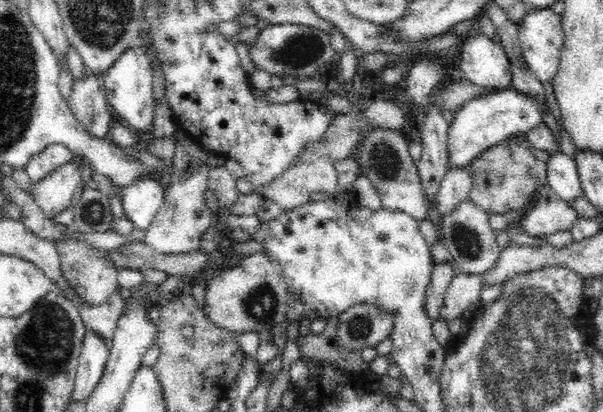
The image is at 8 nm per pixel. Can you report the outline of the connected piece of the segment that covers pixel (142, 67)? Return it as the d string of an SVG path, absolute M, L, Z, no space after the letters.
M133 43L133 46L127 48L103 76L103 87L105 87L103 90L114 115L137 131L151 130L155 100L152 86L152 60L145 52L145 46Z

